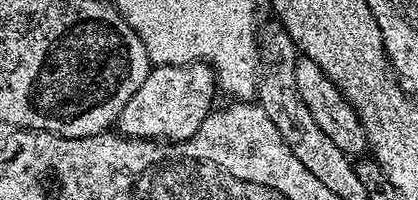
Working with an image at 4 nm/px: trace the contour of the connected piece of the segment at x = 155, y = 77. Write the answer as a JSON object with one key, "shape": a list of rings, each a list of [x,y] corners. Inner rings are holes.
{"shape":[[[206,61],[188,65],[156,65],[148,68],[145,83],[137,87],[133,99],[125,103],[118,115],[117,129],[122,136],[142,141],[188,141],[212,112],[211,100],[217,94],[215,70]]]}

